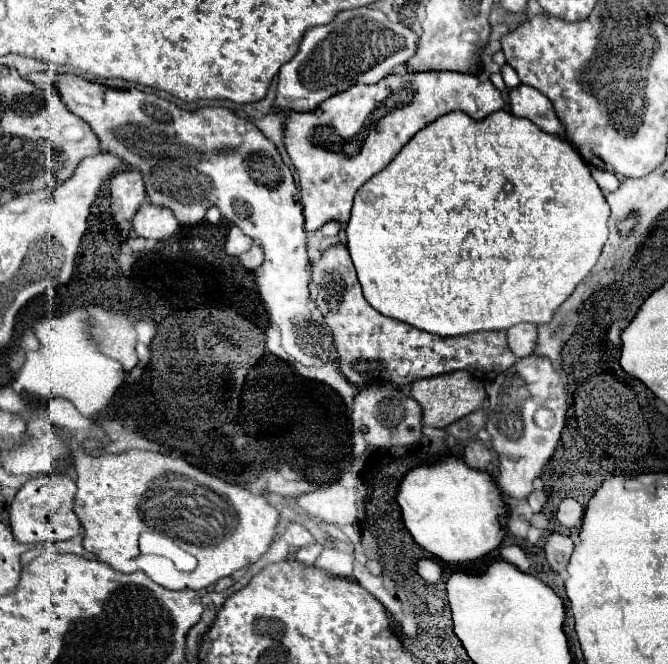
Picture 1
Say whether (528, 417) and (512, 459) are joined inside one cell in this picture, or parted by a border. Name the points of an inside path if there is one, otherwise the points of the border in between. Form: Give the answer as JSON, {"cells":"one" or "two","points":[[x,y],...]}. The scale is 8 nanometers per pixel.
{"cells":"one","points":[[526,444]]}

